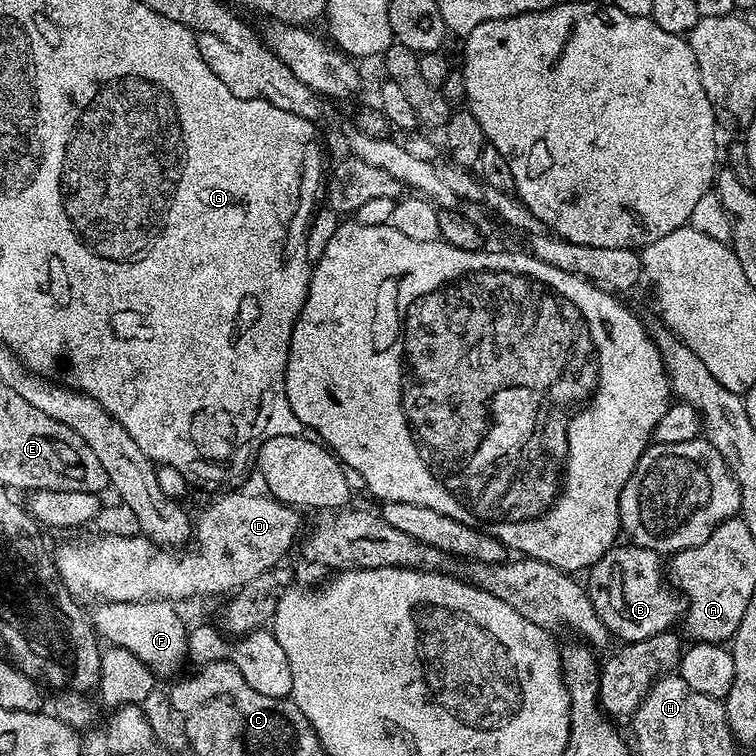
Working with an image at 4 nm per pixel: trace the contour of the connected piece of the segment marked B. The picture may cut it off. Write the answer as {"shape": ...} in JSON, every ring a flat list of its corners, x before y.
{"shape":[[613,546,604,552,587,569,586,591,590,598,590,606,598,614,598,618,606,626,609,637,620,639,624,644,642,642,651,636,665,633,682,612,681,601,677,595,662,585,660,577,661,560,651,548]]}

